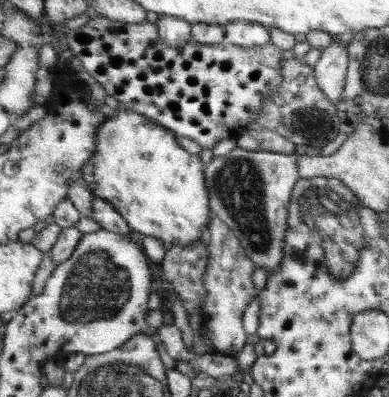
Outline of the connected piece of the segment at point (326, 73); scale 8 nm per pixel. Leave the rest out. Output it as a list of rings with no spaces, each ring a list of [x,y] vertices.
[[[334,41],[329,48],[322,51],[315,65],[318,85],[336,105],[345,94],[349,61],[346,46]]]

